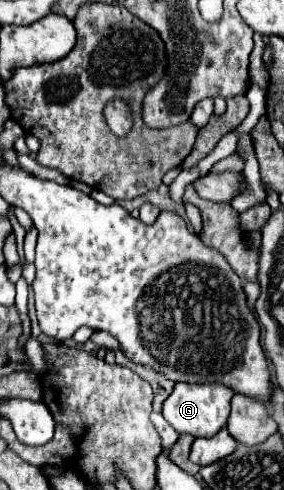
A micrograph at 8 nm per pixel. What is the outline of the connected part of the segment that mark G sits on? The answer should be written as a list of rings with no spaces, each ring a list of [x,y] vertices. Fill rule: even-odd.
[[[175,383],[173,393],[163,403],[163,417],[177,433],[187,433],[193,437],[213,437],[221,427],[225,427],[231,411],[233,391],[225,385],[189,385]]]

